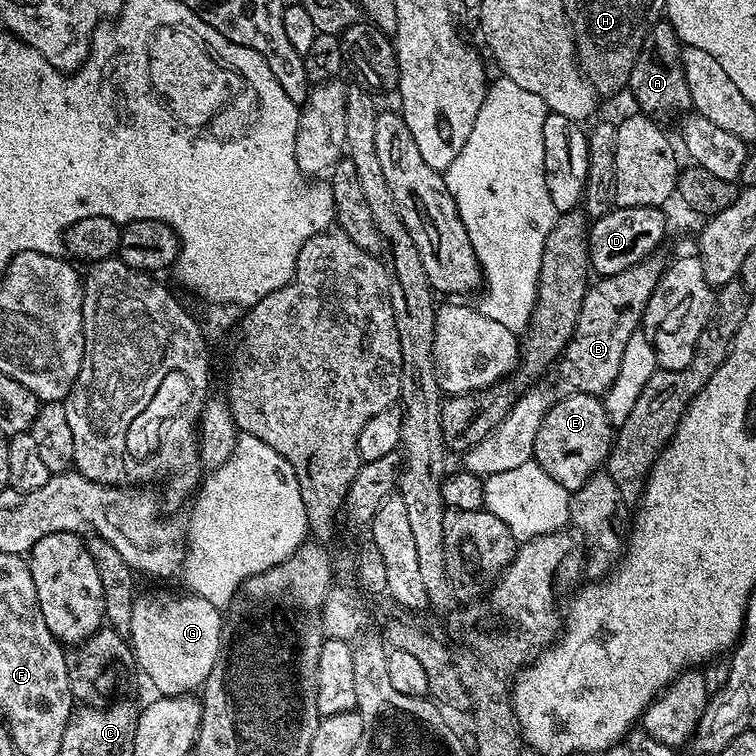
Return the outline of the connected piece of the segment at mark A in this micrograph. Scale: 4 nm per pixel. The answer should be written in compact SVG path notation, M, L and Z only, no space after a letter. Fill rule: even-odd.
M658 22L646 34L642 42L642 50L638 50L638 58L634 62L634 70L630 70L627 91L632 92L641 113L653 118L672 116L675 112L684 114L692 108L690 86L686 82L684 68L680 65L682 45L676 37L676 30L667 22Z

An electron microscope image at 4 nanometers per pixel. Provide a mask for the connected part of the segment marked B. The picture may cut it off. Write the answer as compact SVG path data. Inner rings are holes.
M649 258L622 270L613 276L601 276L589 287L578 314L576 333L564 347L558 361L560 380L565 393L581 392L600 396L618 378L618 366L622 366L622 354L626 354L626 342L641 327L650 294L658 286L662 264Z

